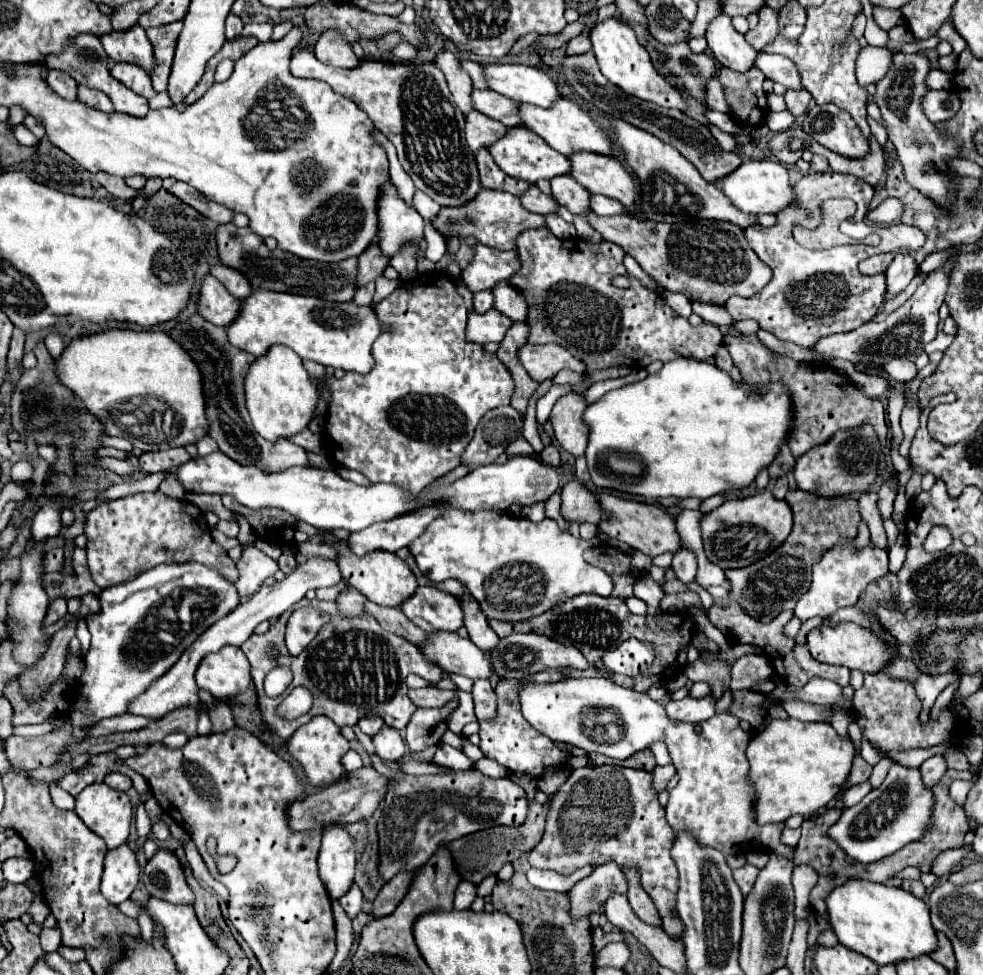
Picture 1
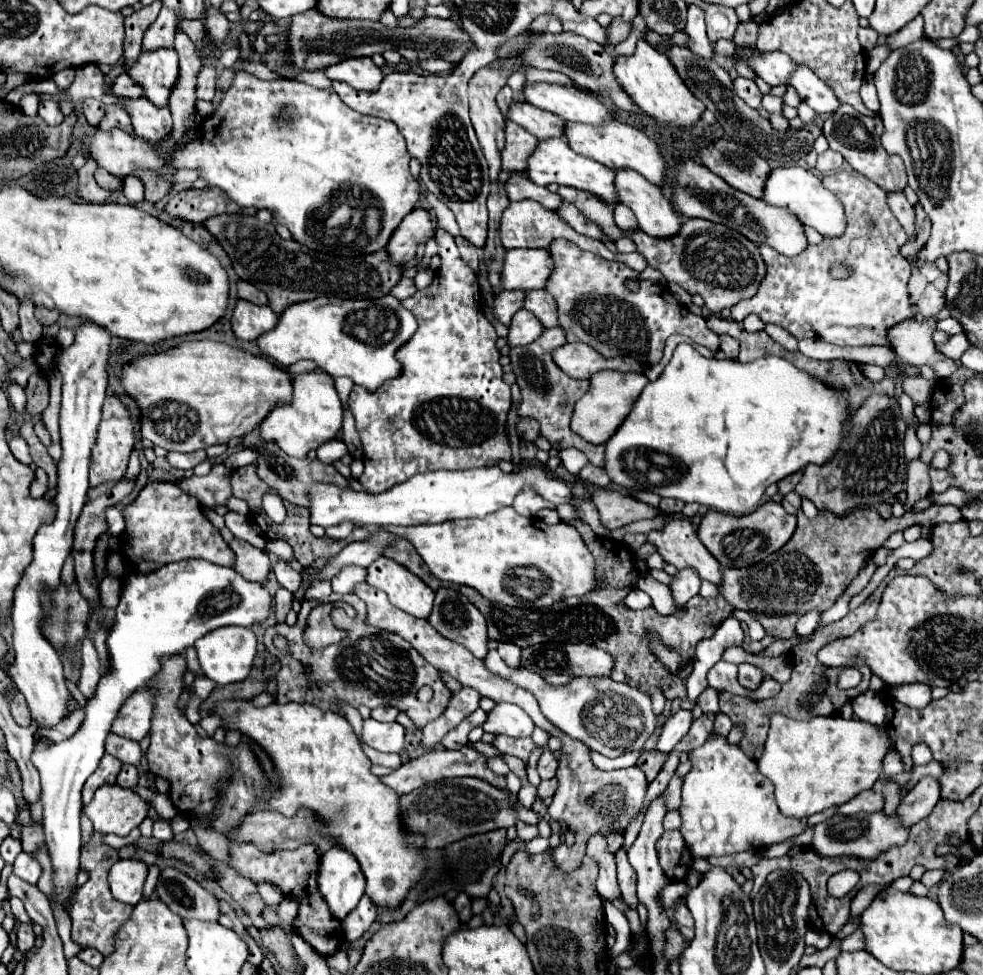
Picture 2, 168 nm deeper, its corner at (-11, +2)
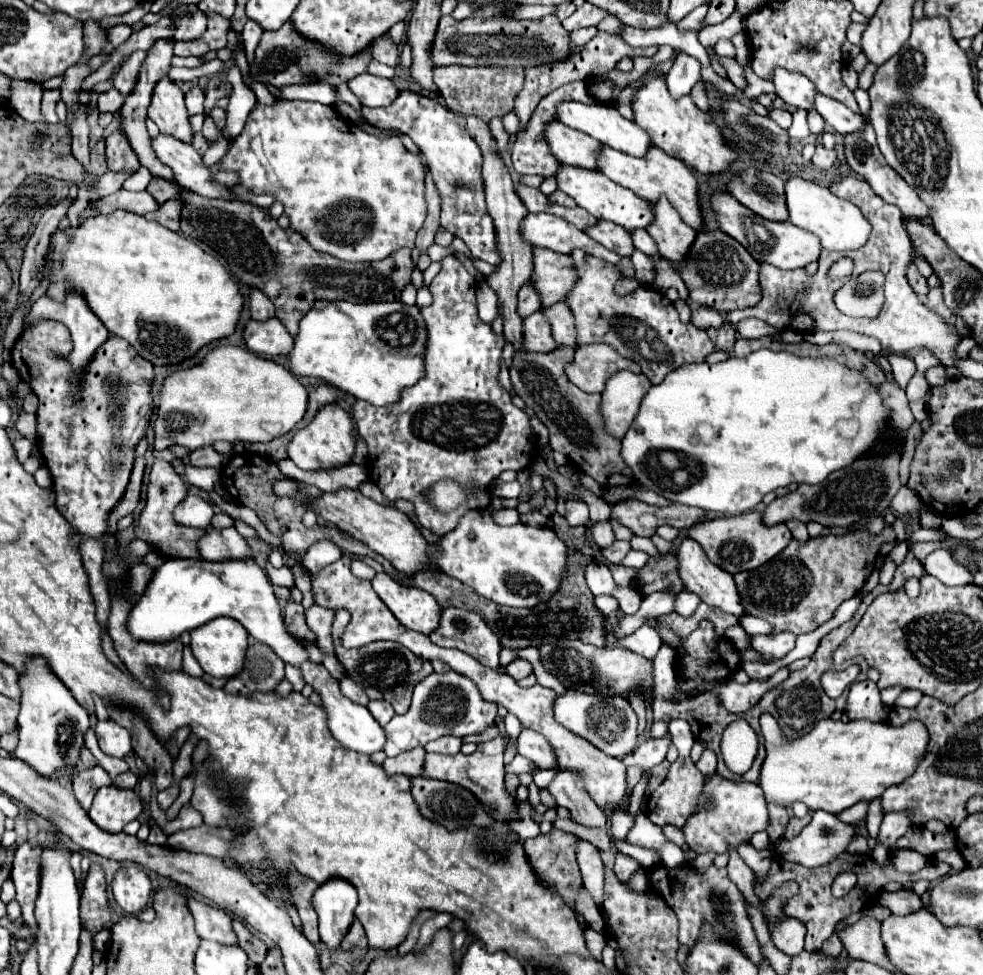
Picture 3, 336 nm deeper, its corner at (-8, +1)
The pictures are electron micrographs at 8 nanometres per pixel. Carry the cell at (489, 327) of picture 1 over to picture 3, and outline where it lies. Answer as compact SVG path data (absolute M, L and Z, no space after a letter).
M534 312L534 314L526 316L522 328L524 328L524 336L522 336L522 348L524 350L550 352L558 346L552 338L548 320L540 312Z

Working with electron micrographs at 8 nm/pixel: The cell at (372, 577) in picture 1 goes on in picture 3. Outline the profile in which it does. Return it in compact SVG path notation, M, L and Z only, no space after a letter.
M384 572L374 576L372 588L406 628L422 634L430 634L438 628L440 606L426 590L398 584Z

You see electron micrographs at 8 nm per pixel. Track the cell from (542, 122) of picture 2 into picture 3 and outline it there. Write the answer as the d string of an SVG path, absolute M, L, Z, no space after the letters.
M552 120L544 126L544 138L558 162L580 168L596 168L596 152L600 148L600 142L590 138L588 134Z

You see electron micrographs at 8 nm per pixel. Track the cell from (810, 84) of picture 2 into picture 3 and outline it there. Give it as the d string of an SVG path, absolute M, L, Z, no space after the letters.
M816 92L814 108L816 108L818 114L824 118L824 122L830 124L830 126L832 126L836 132L840 132L840 134L856 132L856 130L860 130L862 124L866 122L866 116L848 110L848 106L844 106L842 102L838 102L838 100L834 100L834 98L822 96L822 92Z

